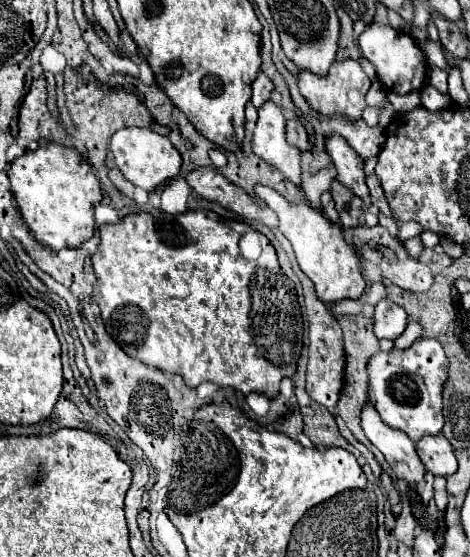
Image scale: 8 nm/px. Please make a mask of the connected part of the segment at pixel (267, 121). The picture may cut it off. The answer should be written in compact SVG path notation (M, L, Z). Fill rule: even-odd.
M266 101L258 109L258 121L252 137L252 151L266 163L274 163L278 171L282 171L298 189L302 189L302 171L300 171L302 153L286 143L284 121L286 119L280 107L272 101Z

